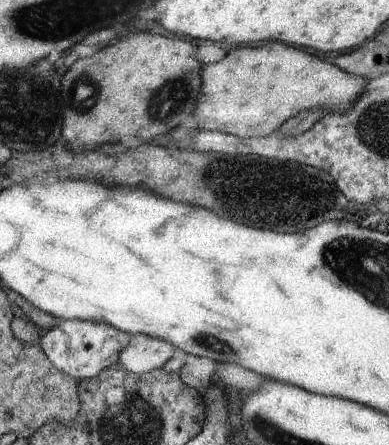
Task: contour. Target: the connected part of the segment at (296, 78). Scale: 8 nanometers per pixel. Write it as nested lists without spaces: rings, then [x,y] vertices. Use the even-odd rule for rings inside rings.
[[[275,41],[259,47],[231,48],[221,61],[204,65],[205,83],[190,115],[195,121],[194,129],[238,138],[273,134],[283,121],[317,106],[325,106],[328,112],[344,112],[365,89],[367,81],[301,49]]]

